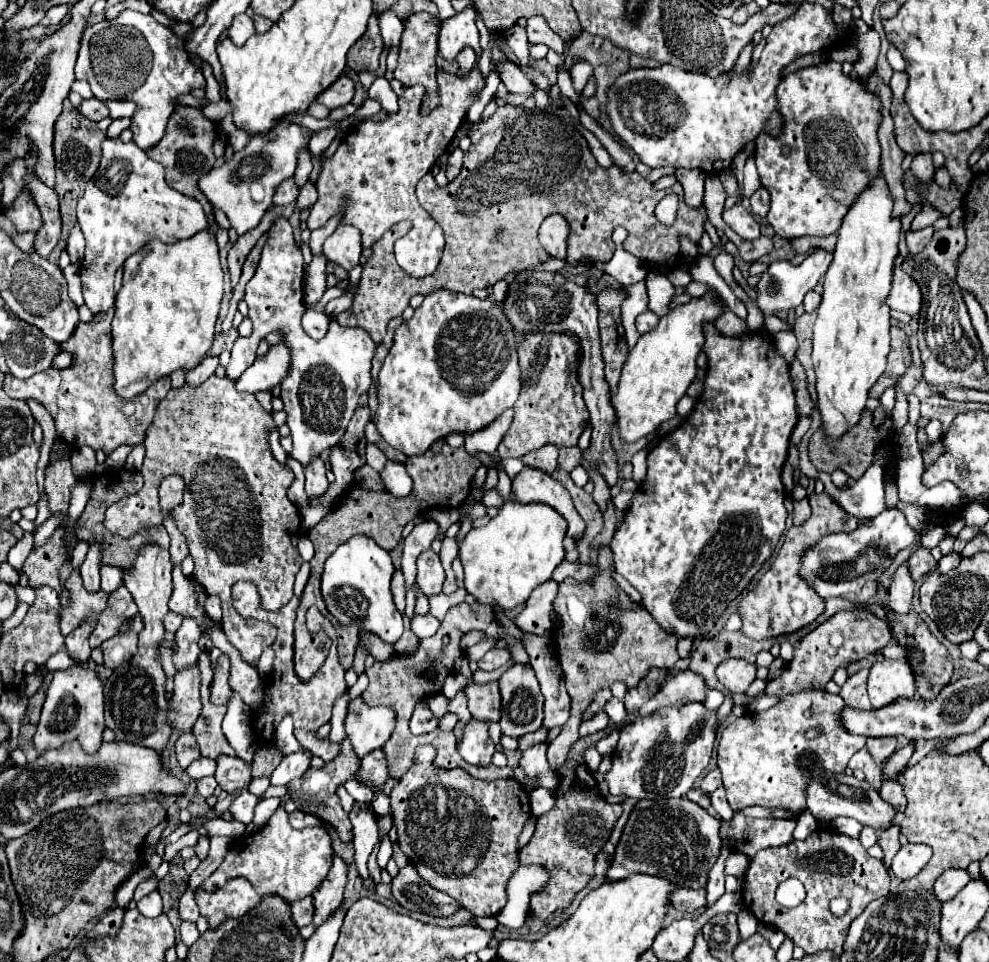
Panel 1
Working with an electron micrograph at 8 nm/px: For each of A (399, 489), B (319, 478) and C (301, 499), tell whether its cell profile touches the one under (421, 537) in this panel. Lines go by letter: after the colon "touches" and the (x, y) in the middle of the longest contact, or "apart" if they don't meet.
A: apart
B: apart
C: apart

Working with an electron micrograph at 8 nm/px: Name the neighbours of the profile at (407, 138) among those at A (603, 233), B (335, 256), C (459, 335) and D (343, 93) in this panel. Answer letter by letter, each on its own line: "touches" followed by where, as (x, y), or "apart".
A: touches (409, 231)
B: touches (357, 230)
C: apart
D: apart

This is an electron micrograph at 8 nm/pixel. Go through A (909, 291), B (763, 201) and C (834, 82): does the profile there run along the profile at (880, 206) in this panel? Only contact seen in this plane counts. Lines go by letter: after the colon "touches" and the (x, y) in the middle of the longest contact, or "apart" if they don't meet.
A: touches (890, 290)
B: apart
C: touches (854, 198)

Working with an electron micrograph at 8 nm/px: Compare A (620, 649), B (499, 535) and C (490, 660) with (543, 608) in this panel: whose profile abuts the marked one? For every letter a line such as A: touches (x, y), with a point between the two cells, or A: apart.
A: touches (554, 596)
B: touches (535, 587)
C: apart

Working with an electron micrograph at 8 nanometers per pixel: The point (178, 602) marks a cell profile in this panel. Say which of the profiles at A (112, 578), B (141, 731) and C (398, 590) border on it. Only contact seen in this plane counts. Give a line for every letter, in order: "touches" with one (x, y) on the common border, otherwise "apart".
A: apart
B: touches (172, 589)
C: apart

